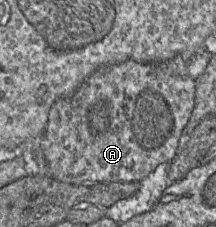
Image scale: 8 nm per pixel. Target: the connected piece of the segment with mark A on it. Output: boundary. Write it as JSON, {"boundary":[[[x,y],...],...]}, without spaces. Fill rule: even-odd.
{"boundary":[[[176,56],[158,63],[128,60],[92,73],[69,97],[53,103],[41,136],[41,150],[48,175],[79,185],[85,182],[140,182],[158,165],[175,156],[179,139],[195,104],[195,79],[189,74],[187,58]]]}

